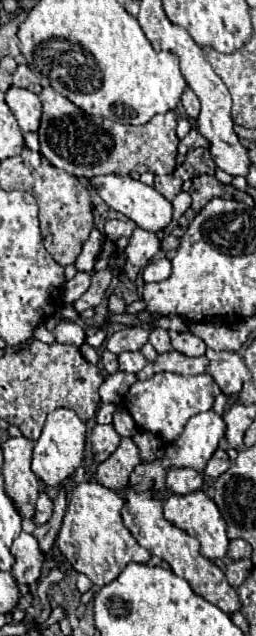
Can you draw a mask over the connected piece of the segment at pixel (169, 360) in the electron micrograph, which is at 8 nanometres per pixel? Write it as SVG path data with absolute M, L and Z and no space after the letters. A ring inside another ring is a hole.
M172 350L172 352L160 354L154 362L150 362L136 376L140 380L146 380L146 378L154 376L156 372L174 372L174 374L182 374L182 376L196 376L196 374L202 374L204 372L206 364L208 364L206 356L190 358L190 356L184 356L184 354L176 352L176 350Z

